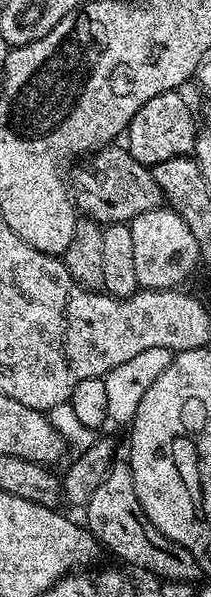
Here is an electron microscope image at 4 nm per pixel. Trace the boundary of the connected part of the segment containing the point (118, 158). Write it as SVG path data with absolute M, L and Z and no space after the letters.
M125 146L104 147L93 152L83 163L86 164L75 173L74 179L72 175L72 198L85 218L93 219L99 225L129 223L140 217L140 213L163 206L164 196L160 185L156 185L153 170L147 164L136 161Z

